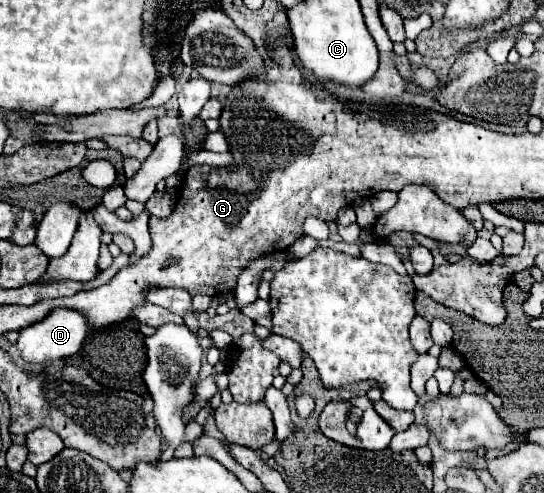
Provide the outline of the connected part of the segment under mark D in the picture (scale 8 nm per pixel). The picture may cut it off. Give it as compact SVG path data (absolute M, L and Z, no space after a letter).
M61 308L61 310L55 310L53 314L49 314L39 324L33 324L31 328L23 328L23 332L19 332L17 350L25 362L37 362L37 364L53 362L53 360L73 356L81 348L81 342L85 336L87 336L85 316L81 312Z

